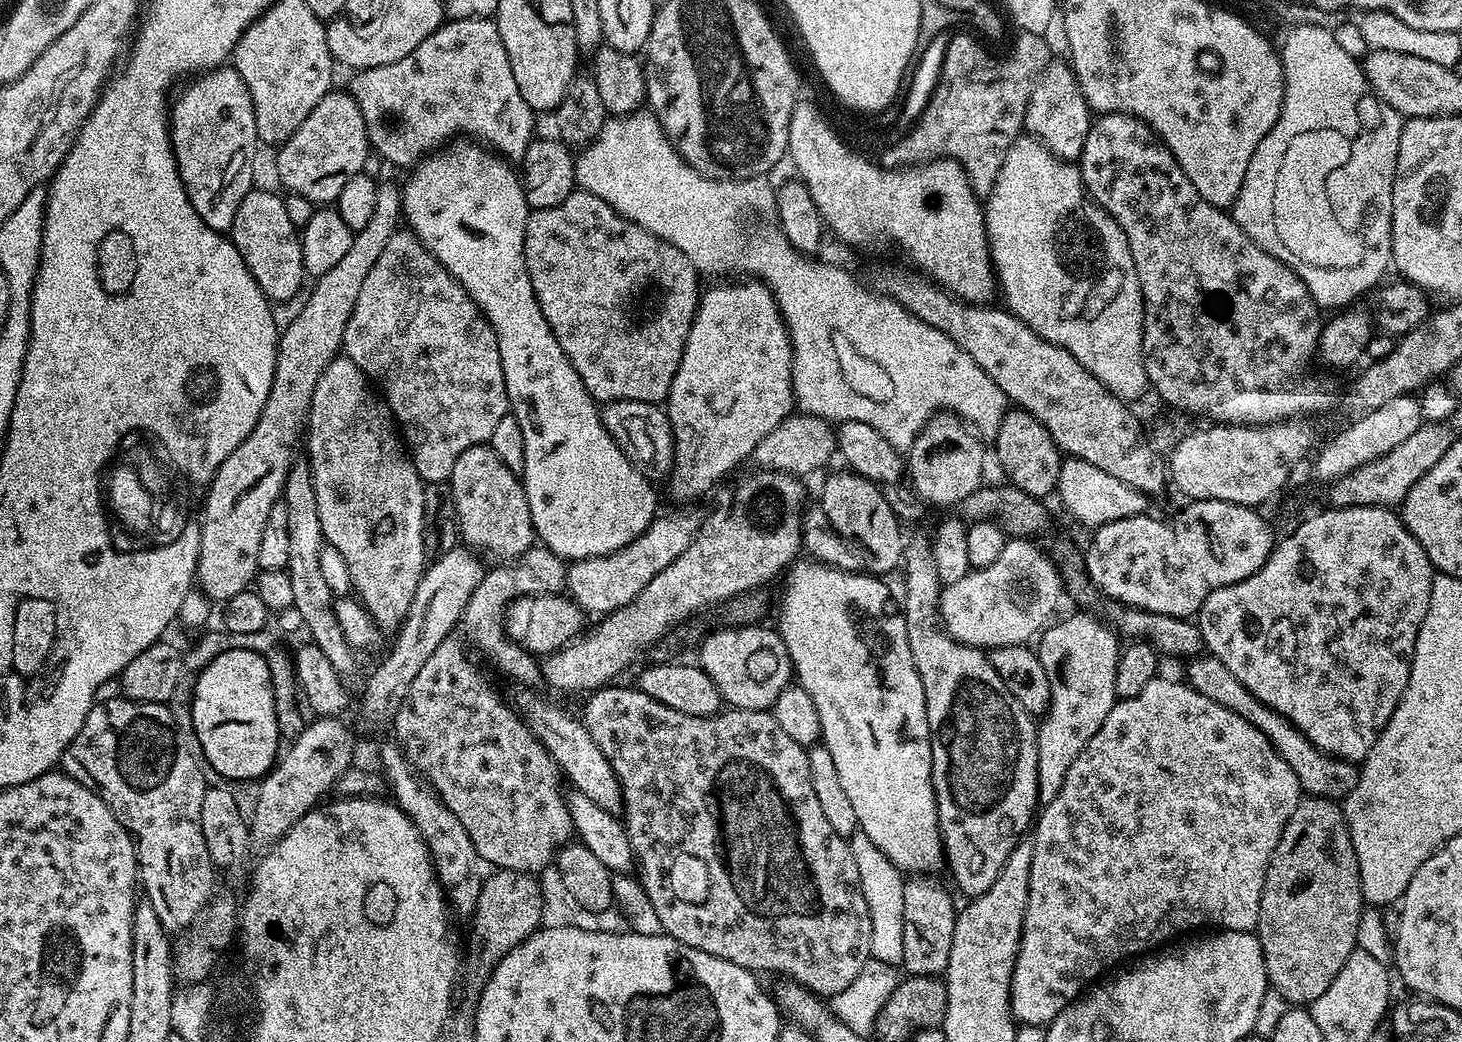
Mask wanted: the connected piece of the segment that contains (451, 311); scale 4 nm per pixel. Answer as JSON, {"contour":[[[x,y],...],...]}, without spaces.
{"contour":[[[397,230],[390,242],[386,242],[386,250],[378,254],[378,262],[370,266],[370,274],[366,274],[366,282],[362,282],[362,290],[358,290],[358,302],[354,302],[354,310],[346,322],[342,352],[364,371],[369,381],[382,393],[388,410],[410,449],[412,465],[418,470],[420,479],[429,484],[447,481],[454,470],[454,462],[458,462],[458,454],[462,454],[470,446],[488,444],[494,434],[494,425],[502,417],[509,415],[506,378],[502,374],[502,358],[498,354],[498,338],[494,334],[492,323],[485,318],[478,305],[470,298],[470,294],[466,294],[463,286],[440,265],[438,258],[434,258],[430,250],[426,250],[426,246],[422,246],[420,239],[410,230]]]}

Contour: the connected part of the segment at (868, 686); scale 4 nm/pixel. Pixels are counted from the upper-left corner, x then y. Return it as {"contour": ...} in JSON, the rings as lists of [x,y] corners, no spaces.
{"contour":[[[800,558],[783,573],[784,593],[780,596],[780,617],[774,623],[782,642],[786,642],[786,650],[792,659],[792,670],[799,687],[814,698],[814,710],[818,710],[818,722],[822,722],[822,744],[830,750],[834,757],[834,767],[838,769],[838,778],[846,795],[854,805],[854,814],[859,831],[863,832],[894,866],[905,874],[936,874],[945,863],[944,840],[940,836],[940,823],[936,809],[936,795],[932,785],[932,739],[926,718],[926,698],[922,690],[922,678],[914,666],[914,658],[910,654],[910,642],[906,638],[906,622],[901,605],[892,597],[892,592],[883,584],[876,574],[865,574],[863,571],[843,572],[840,568],[831,568],[828,564],[819,564],[811,558]]]}

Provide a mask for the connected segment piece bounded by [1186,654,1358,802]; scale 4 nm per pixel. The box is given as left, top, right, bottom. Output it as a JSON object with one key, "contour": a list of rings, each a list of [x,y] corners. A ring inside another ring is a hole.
{"contour":[[[1200,654],[1189,659],[1187,664],[1187,684],[1194,690],[1198,690],[1198,694],[1210,698],[1210,702],[1218,702],[1218,706],[1226,706],[1226,710],[1234,710],[1234,714],[1246,718],[1246,722],[1250,722],[1250,726],[1258,726],[1258,730],[1262,730],[1262,734],[1266,734],[1266,738],[1272,743],[1274,750],[1278,750],[1278,754],[1284,759],[1286,766],[1290,766],[1290,770],[1294,770],[1301,789],[1308,796],[1321,796],[1327,800],[1340,802],[1354,790],[1358,779],[1358,768],[1353,761],[1343,760],[1318,750],[1285,716],[1278,714],[1258,698],[1254,698],[1254,694],[1250,694],[1250,690],[1246,690],[1246,686],[1242,686],[1242,682],[1238,682],[1238,678],[1234,678],[1234,674],[1230,674],[1230,670],[1226,670],[1226,666],[1222,666],[1222,662],[1218,662],[1216,656]]]}

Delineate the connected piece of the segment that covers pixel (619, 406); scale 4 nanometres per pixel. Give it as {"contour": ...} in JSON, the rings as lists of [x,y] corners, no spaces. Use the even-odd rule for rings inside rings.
{"contour":[[[610,400],[600,408],[600,417],[614,442],[630,458],[632,463],[639,466],[644,475],[653,482],[663,481],[671,473],[672,465],[676,462],[676,443],[672,433],[672,423],[668,421],[667,411],[660,404],[647,404],[637,400]]]}

